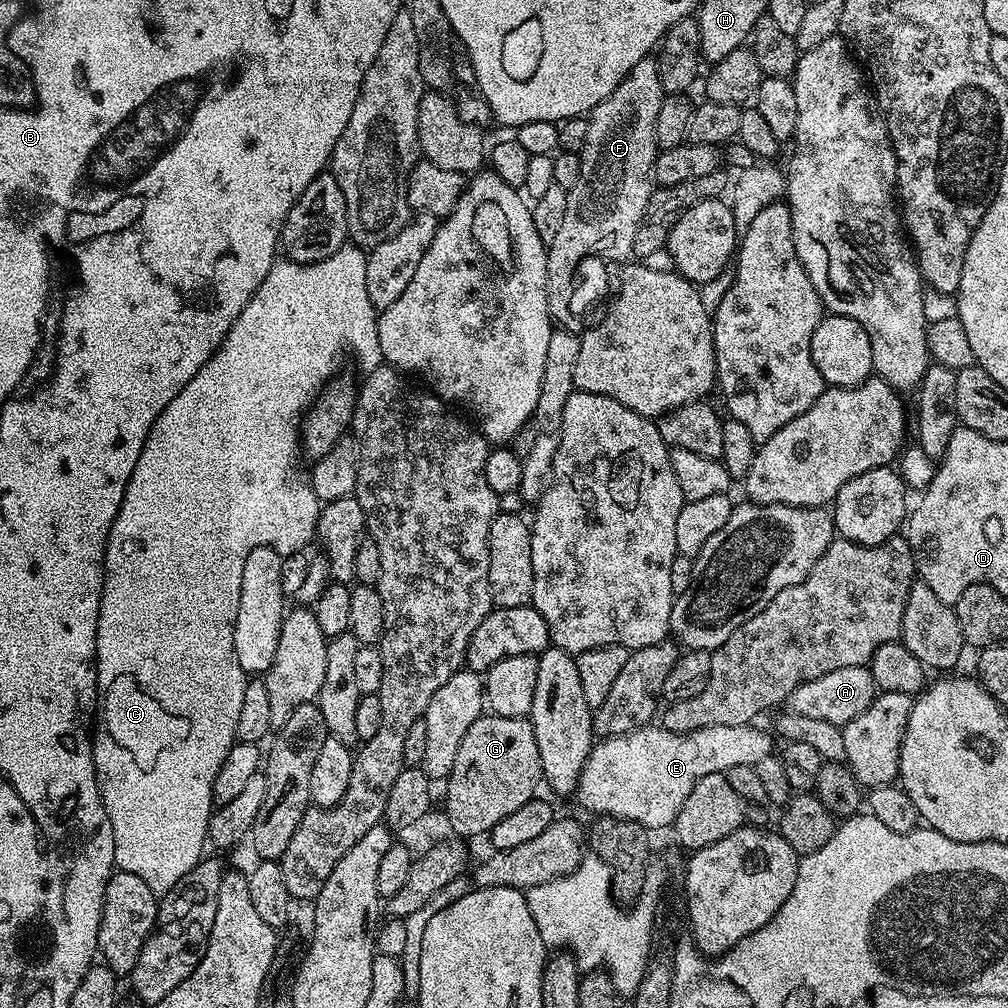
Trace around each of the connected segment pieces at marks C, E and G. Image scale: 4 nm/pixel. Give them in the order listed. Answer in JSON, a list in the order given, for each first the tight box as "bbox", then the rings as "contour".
[{"bbox":[92,242,384,894],"contour":[[[346,242],[338,251],[330,254],[330,258],[322,258],[313,264],[298,264],[295,260],[289,260],[287,258],[277,259],[271,270],[266,274],[262,286],[258,286],[258,290],[252,295],[250,302],[246,302],[242,314],[238,314],[234,326],[228,331],[227,340],[216,349],[215,354],[202,366],[202,370],[198,370],[198,374],[194,374],[194,378],[190,378],[190,382],[186,382],[186,386],[182,386],[182,390],[174,398],[174,402],[170,402],[170,406],[166,406],[166,410],[162,410],[162,414],[158,414],[158,418],[150,430],[150,434],[142,446],[142,454],[138,454],[138,462],[134,466],[134,474],[130,474],[130,482],[126,486],[126,494],[122,498],[122,506],[112,523],[112,529],[108,535],[108,545],[104,547],[104,585],[102,586],[102,594],[100,595],[100,613],[98,614],[98,630],[96,631],[96,710],[94,713],[94,735],[92,736],[92,761],[96,767],[96,781],[100,787],[100,797],[106,806],[106,814],[110,818],[110,826],[114,830],[114,858],[116,859],[116,868],[122,872],[138,874],[138,878],[142,878],[142,882],[146,882],[146,886],[150,886],[150,890],[157,894],[169,892],[170,889],[176,887],[176,883],[186,874],[190,874],[192,867],[195,864],[199,864],[205,855],[204,848],[206,849],[206,841],[208,839],[208,823],[214,811],[212,802],[214,778],[218,778],[218,770],[222,766],[222,762],[226,762],[226,754],[230,754],[232,745],[237,743],[236,727],[238,726],[238,714],[242,710],[242,697],[246,695],[246,686],[249,682],[249,677],[242,670],[242,666],[238,662],[238,654],[234,650],[234,626],[238,618],[238,610],[240,609],[242,566],[246,566],[246,556],[250,554],[250,550],[258,547],[273,548],[281,558],[295,552],[304,552],[307,549],[307,544],[310,542],[313,543],[316,535],[316,523],[320,517],[322,501],[314,494],[311,483],[304,481],[303,484],[296,477],[296,455],[299,457],[302,452],[299,427],[304,419],[304,414],[311,408],[313,400],[320,395],[321,388],[337,375],[338,369],[336,369],[336,363],[343,358],[344,352],[349,352],[356,359],[357,366],[361,368],[361,373],[364,374],[381,367],[384,359],[382,346],[380,345],[378,310],[370,302],[370,294],[366,291],[367,261],[368,257],[365,249],[358,248],[351,242]]]},{"bbox":[574,724,773,830],"contour":[[[743,724],[742,726],[706,726],[702,730],[694,730],[693,732],[671,732],[662,726],[649,726],[647,728],[639,728],[633,732],[627,732],[621,736],[610,736],[601,739],[599,742],[593,743],[592,745],[592,753],[586,762],[586,766],[582,770],[580,781],[574,793],[575,799],[580,799],[580,804],[586,811],[597,812],[595,815],[600,818],[615,816],[618,820],[633,820],[641,824],[643,828],[649,830],[655,830],[655,828],[665,828],[665,830],[671,829],[673,822],[678,818],[678,810],[682,810],[682,802],[686,802],[686,797],[690,794],[690,790],[694,790],[694,785],[696,785],[700,779],[706,778],[706,774],[718,774],[719,772],[727,774],[730,770],[730,766],[755,765],[758,762],[762,762],[762,758],[773,755],[773,733],[771,731],[769,731],[770,733],[763,732],[762,729],[756,727],[757,726],[753,726],[752,724]]]},{"bbox":[446,714,541,838],"contour":[[[482,714],[466,730],[454,758],[454,770],[450,770],[446,781],[448,824],[462,838],[487,835],[502,818],[532,800],[541,784],[538,742],[534,742],[531,719]]]}]

